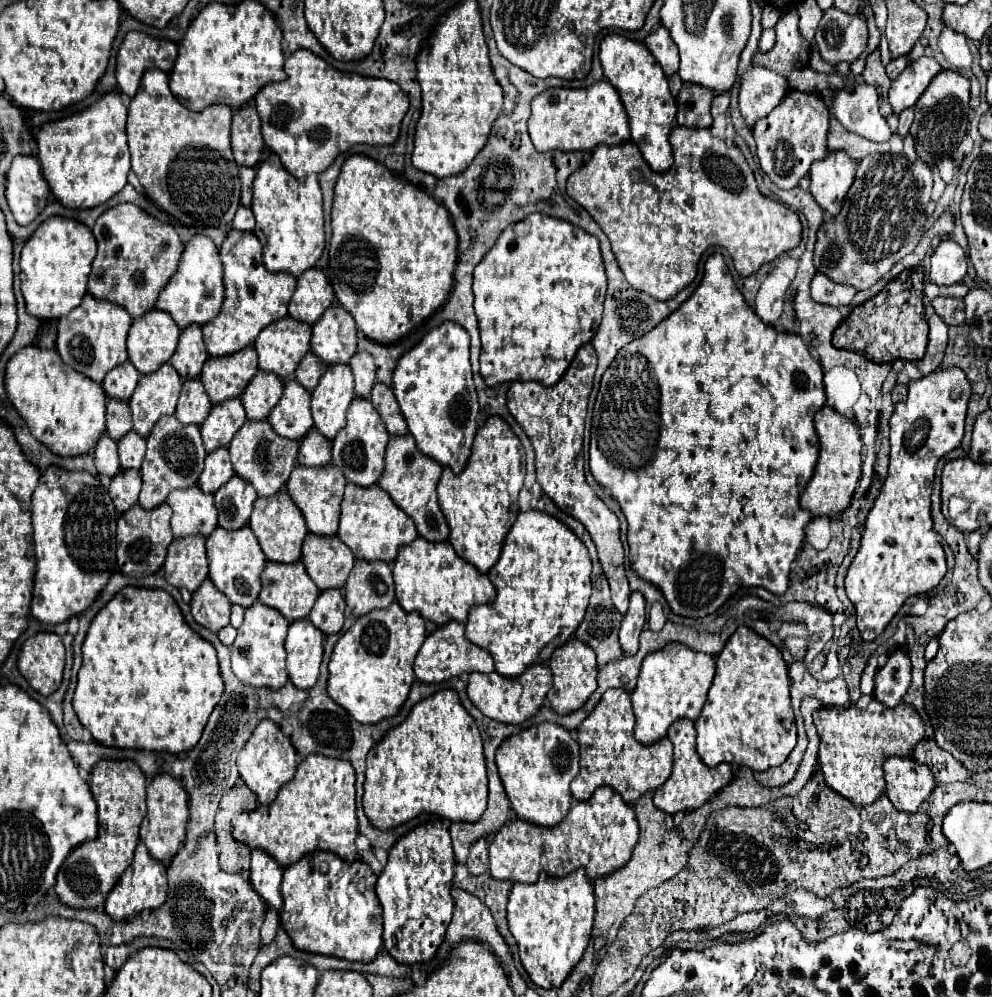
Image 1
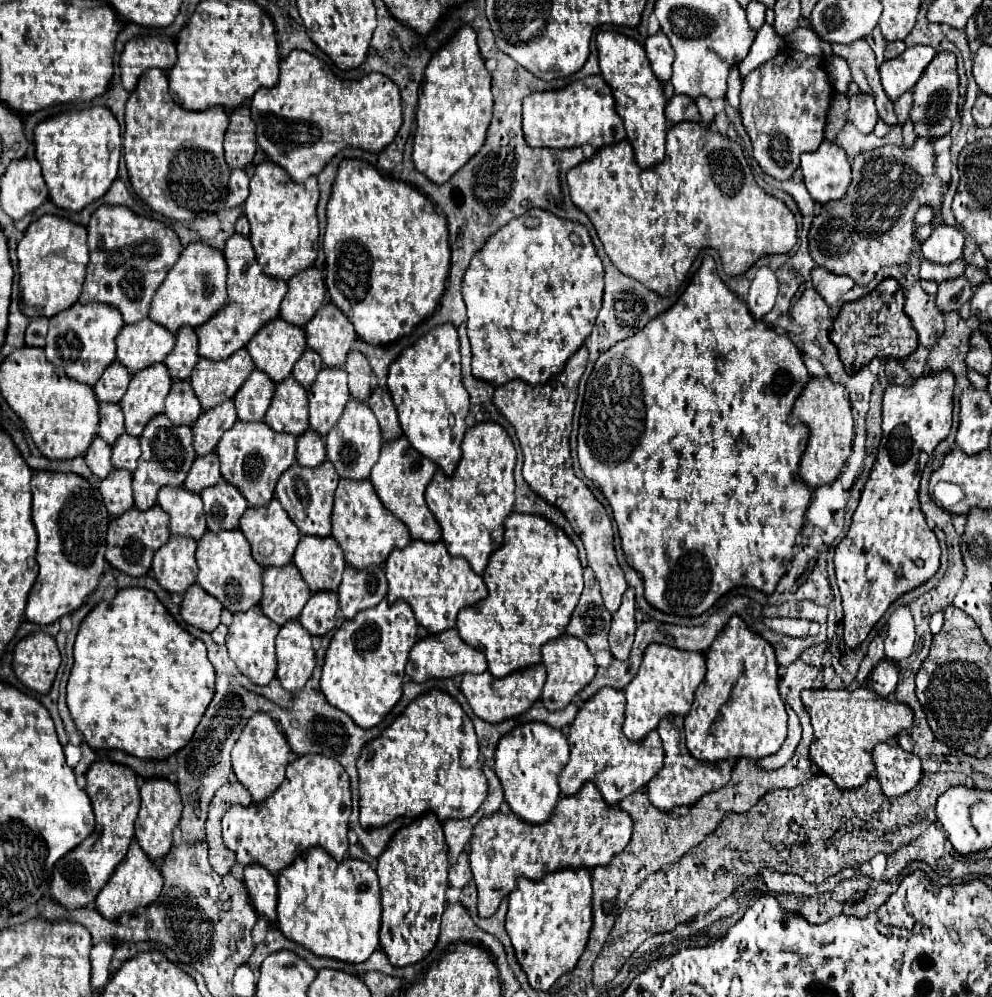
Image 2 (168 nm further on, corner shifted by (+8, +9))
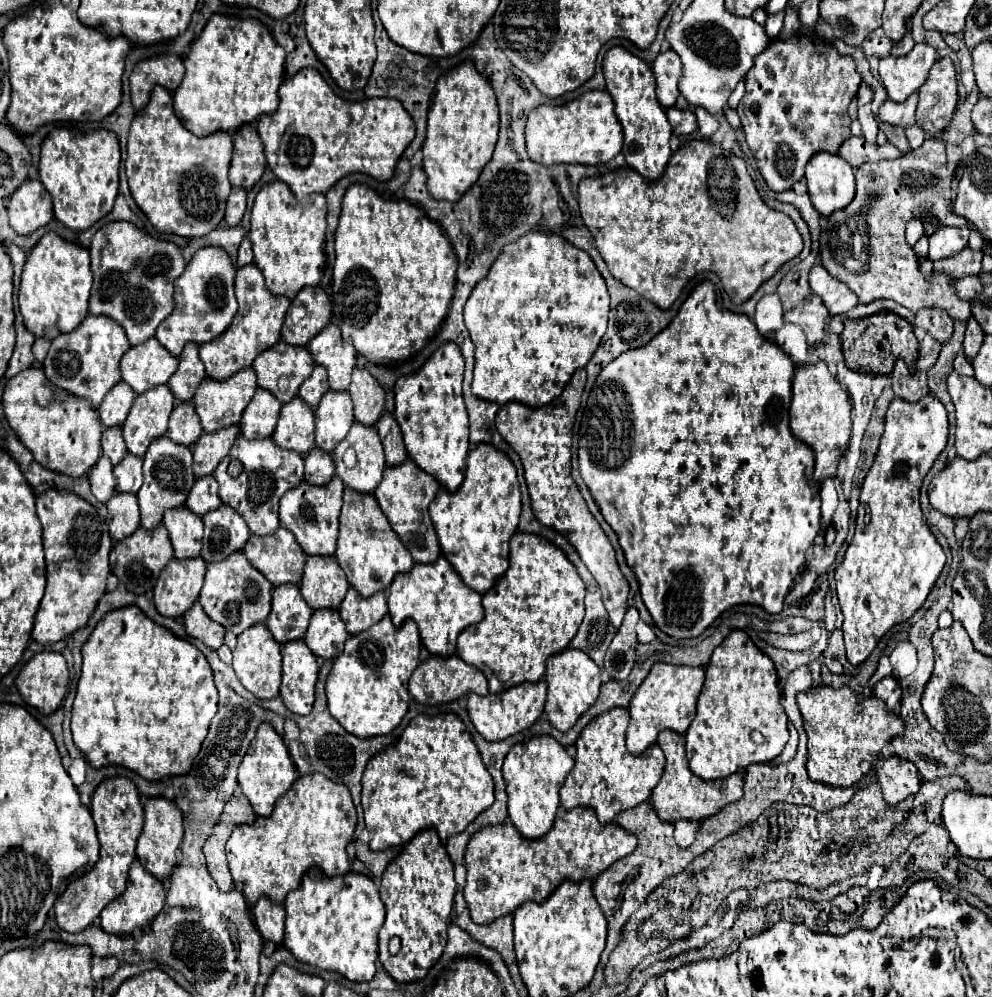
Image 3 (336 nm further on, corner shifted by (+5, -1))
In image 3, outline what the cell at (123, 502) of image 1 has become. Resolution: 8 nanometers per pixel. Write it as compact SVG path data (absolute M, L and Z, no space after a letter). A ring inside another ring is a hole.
M116 493L106 503L108 515L108 531L114 541L120 541L132 535L140 527L140 513L138 513L138 499L134 493Z

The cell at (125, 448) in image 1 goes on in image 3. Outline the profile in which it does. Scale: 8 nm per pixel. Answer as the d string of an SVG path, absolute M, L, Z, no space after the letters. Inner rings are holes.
M128 453L120 465L114 467L114 475L118 479L118 493L138 493L142 487L142 459Z

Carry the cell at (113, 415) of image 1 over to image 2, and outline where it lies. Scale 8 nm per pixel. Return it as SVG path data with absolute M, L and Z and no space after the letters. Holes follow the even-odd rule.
M101 403L99 407L99 417L101 417L101 423L99 423L99 435L109 443L113 445L115 439L125 433L125 423L123 423L123 413L121 413L121 407L117 403Z

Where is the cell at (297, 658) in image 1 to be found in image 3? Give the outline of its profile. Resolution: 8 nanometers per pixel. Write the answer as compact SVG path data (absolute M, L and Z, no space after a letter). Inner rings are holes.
M304 641L282 645L282 685L280 697L296 715L308 715L314 705L314 685L318 679L318 663Z

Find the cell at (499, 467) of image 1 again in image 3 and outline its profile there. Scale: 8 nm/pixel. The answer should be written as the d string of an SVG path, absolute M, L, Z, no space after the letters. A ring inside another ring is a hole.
M490 443L472 447L462 487L456 493L440 489L430 503L430 517L442 555L470 589L486 593L508 569L508 541L518 531L520 489L508 455Z

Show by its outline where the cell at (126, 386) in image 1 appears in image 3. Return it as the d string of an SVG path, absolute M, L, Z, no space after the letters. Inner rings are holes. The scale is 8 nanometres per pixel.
M120 381L118 385L112 387L112 391L104 397L102 405L98 407L98 417L106 427L116 427L122 425L130 413L130 407L134 403L134 391Z

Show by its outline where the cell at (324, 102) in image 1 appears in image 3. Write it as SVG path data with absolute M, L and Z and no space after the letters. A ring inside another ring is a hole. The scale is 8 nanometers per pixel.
M316 69L298 71L292 79L286 79L278 89L278 97L280 107L272 115L262 115L258 119L256 131L260 133L260 139L264 143L268 167L280 181L284 181L290 187L296 199L304 199L310 193L326 193L330 187L334 187L342 177L350 173L364 173L374 177L376 181L392 179L400 155L414 139L414 121L400 101L376 97L368 101L362 117L352 117L350 103L336 97L330 85L322 79L322 75Z

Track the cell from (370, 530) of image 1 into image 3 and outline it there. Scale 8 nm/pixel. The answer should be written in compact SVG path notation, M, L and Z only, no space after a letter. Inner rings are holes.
M350 487L344 489L344 505L340 513L340 537L334 557L344 569L350 585L362 595L372 597L376 591L390 587L398 573L408 573L414 567L408 549L394 535L386 515L382 513L372 493L360 493Z

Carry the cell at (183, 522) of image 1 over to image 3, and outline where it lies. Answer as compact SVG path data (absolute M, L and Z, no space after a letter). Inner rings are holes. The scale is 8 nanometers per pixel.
M186 507L168 509L164 513L162 523L168 529L176 559L188 559L188 557L200 555L204 527L202 527L202 519L198 515L194 515Z

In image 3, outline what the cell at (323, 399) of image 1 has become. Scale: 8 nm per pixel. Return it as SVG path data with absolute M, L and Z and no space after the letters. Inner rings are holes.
M328 391L316 407L316 447L328 453L348 435L354 415L352 399L346 391Z

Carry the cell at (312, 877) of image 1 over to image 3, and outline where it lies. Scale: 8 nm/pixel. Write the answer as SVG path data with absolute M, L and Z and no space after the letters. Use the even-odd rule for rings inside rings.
M318 867L312 869L312 877L306 875L300 889L288 893L284 909L286 909L286 933L284 945L292 951L292 955L302 961L310 963L320 969L336 971L350 981L368 981L376 973L378 965L378 931L384 923L384 905L374 887L372 879L360 873L348 873L344 877L326 877Z

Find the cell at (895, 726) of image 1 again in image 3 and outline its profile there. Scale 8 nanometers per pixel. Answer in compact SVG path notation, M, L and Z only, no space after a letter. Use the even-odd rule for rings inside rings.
M810 687L796 695L804 729L808 735L808 777L832 787L854 787L862 781L872 765L872 759L904 731L904 721L888 711L876 697L860 697L850 687Z

